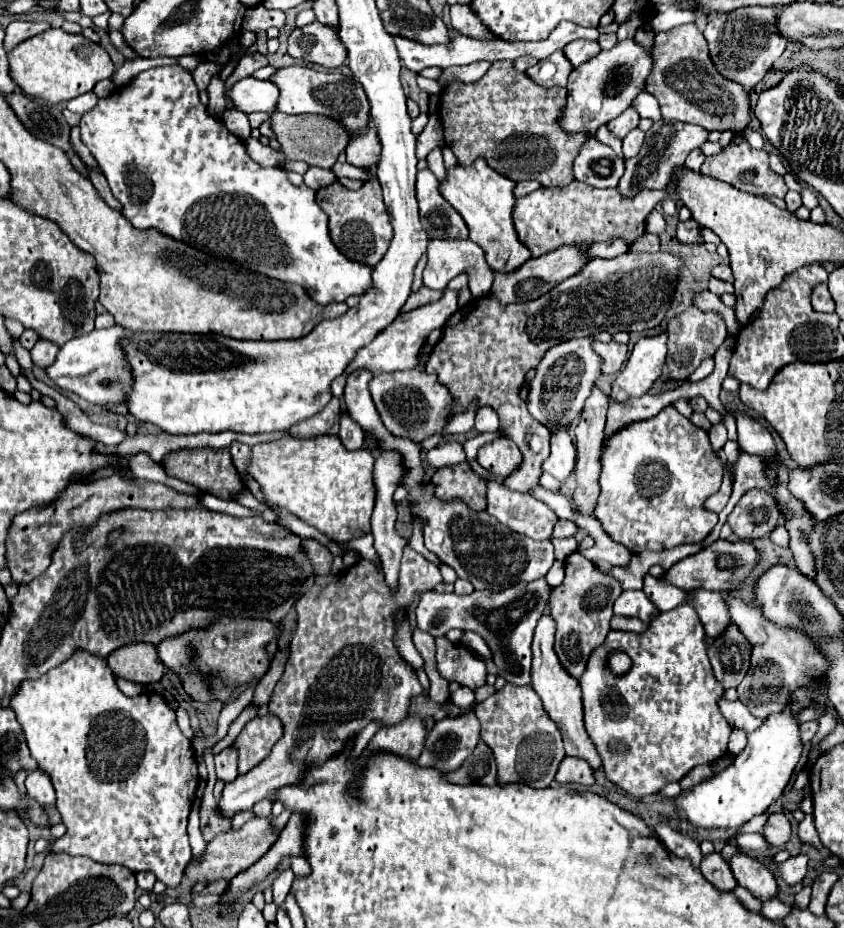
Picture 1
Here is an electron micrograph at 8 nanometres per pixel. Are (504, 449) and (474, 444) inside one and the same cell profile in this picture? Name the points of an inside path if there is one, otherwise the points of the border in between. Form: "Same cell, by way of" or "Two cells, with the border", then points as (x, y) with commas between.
Two cells, with the border (477, 460), (480, 448), (483, 448), (486, 444), (492, 443), (493, 441), (505, 437)

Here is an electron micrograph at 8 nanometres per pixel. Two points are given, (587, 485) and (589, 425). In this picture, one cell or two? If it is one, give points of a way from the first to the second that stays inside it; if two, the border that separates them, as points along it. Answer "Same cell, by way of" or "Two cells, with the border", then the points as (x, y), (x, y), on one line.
Same cell, by way of (590, 455)

